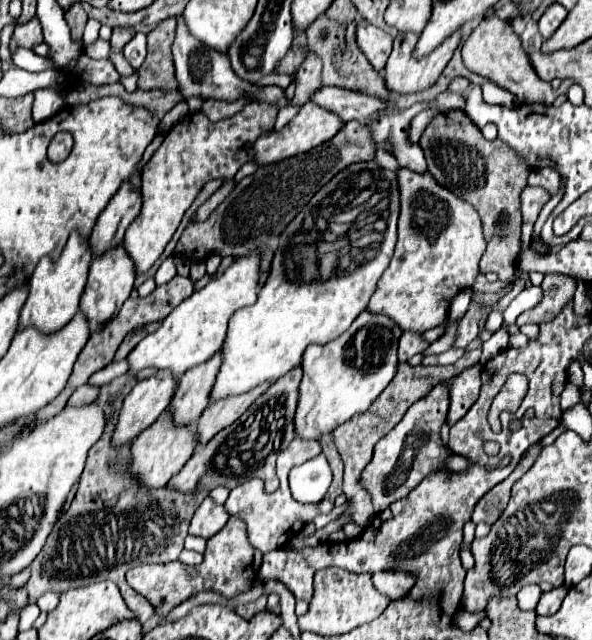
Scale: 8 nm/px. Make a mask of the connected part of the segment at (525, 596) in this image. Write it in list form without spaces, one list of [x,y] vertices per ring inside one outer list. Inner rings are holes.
[[[531,584],[531,586],[523,586],[517,594],[517,606],[521,610],[535,610],[537,602],[539,602],[539,596],[541,596],[541,590],[539,586]]]

